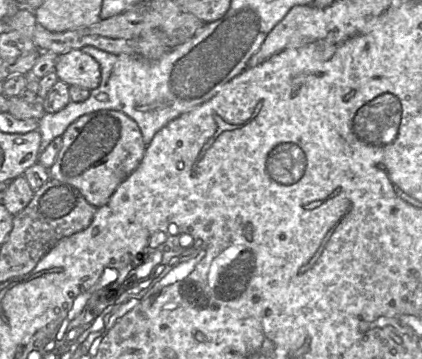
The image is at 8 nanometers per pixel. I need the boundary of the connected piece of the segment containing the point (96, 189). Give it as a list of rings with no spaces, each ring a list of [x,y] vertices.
[[[101,110],[83,115],[70,124],[61,137],[62,147],[54,164],[48,169],[49,176],[79,190],[96,209],[105,205],[121,183],[138,167],[146,149],[137,123],[123,112],[115,110]]]

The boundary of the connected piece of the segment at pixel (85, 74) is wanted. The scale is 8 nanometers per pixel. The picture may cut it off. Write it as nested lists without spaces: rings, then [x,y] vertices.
[[[80,49],[59,55],[55,72],[58,79],[68,86],[78,86],[87,90],[97,88],[101,81],[99,63]]]

